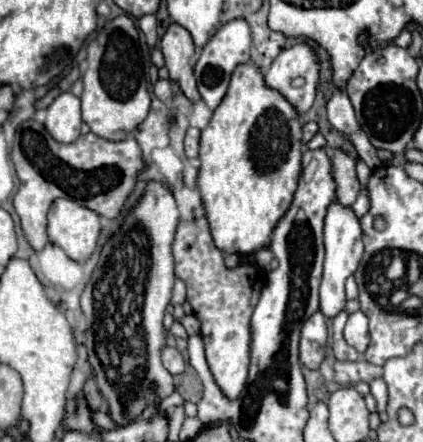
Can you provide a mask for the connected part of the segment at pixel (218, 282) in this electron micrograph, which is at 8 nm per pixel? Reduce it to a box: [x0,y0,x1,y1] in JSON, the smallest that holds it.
[173,219,265,399]

